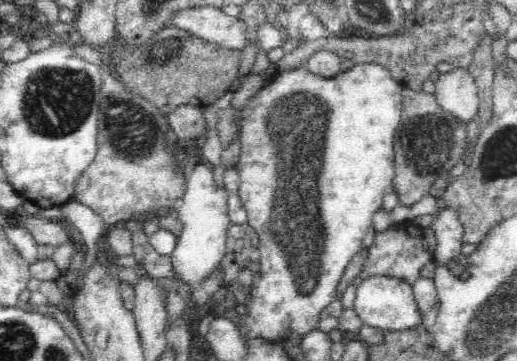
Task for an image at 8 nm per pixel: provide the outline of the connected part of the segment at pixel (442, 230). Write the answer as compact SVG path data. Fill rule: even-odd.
M445 206L436 213L436 220L431 228L437 238L437 245L432 253L433 262L442 266L458 257L463 244L464 229L456 212Z

